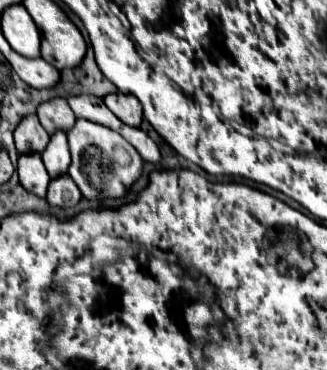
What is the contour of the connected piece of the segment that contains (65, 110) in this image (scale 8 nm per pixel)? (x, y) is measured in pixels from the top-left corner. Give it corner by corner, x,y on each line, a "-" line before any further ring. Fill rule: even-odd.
60,96
48,100
46,104
40,104
36,114
38,114
38,118
48,134
54,134
56,130
66,132
76,122
76,116
74,116
72,108
68,108
66,98
60,98

